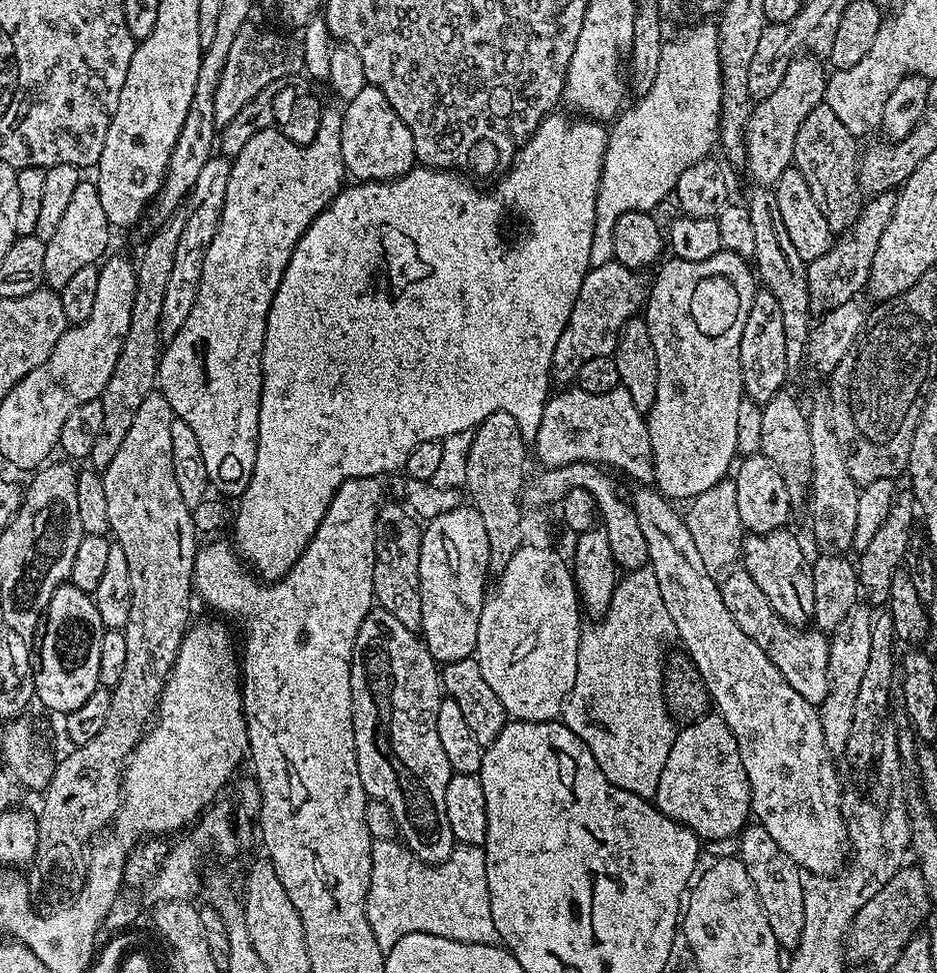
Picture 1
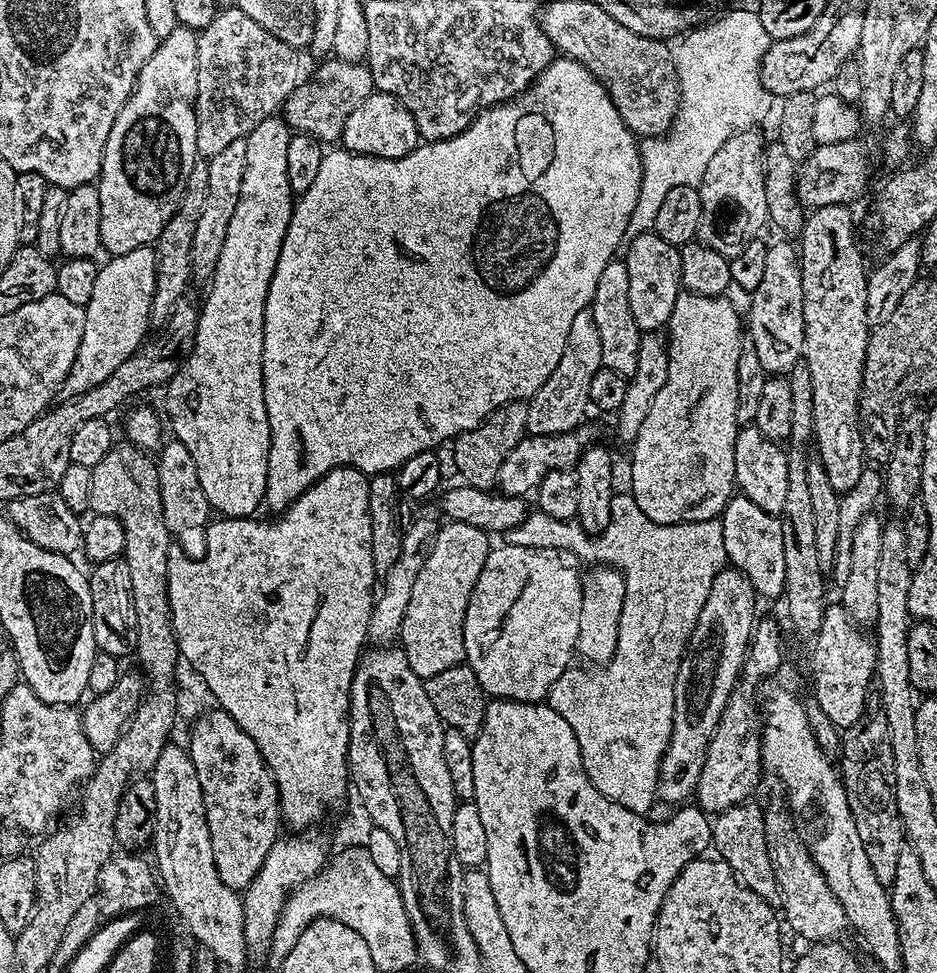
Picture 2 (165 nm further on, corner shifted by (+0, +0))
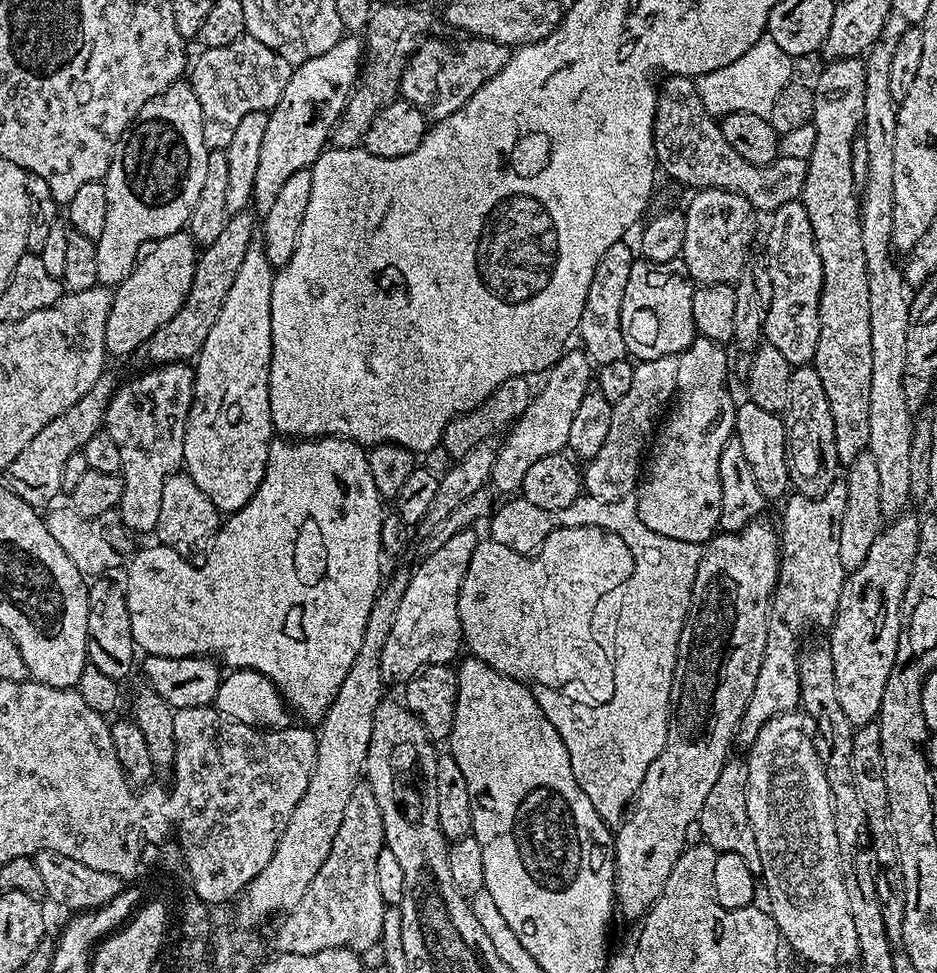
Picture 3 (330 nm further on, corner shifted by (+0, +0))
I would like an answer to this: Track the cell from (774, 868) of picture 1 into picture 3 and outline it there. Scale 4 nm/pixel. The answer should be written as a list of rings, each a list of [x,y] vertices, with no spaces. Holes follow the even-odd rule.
[[[730,758],[722,766],[722,774],[718,774],[718,779],[714,781],[714,787],[710,789],[706,802],[702,802],[699,821],[704,835],[703,843],[716,849],[717,853],[738,854],[752,873],[756,874],[760,872],[760,855],[758,854],[758,842],[754,838],[754,830],[750,826],[749,786],[750,774],[747,763],[743,759]]]

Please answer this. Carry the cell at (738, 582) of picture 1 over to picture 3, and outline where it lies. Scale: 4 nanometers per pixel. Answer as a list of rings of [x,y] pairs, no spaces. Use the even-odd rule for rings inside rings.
[[[901,514],[874,538],[870,554],[862,566],[845,575],[836,622],[830,629],[834,658],[834,678],[838,682],[838,702],[854,726],[868,726],[879,717],[882,690],[894,666],[900,641],[904,592],[910,582],[920,537],[919,519]]]

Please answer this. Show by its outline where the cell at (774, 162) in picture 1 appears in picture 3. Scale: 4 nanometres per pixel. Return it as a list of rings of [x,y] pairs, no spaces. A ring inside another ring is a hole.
[[[701,188],[693,196],[696,197],[689,202],[688,208],[683,209],[686,238],[680,255],[686,262],[686,270],[697,285],[732,284],[745,275],[757,213],[742,194],[730,190]]]

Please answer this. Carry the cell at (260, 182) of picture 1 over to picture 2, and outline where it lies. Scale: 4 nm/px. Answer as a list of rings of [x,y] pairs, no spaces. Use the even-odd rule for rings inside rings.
[[[273,114],[266,117],[250,134],[244,137],[246,142],[246,174],[242,174],[242,194],[238,198],[238,207],[234,209],[234,218],[230,218],[230,226],[226,228],[226,242],[222,242],[222,254],[218,258],[218,266],[214,270],[212,279],[207,285],[208,297],[204,304],[199,305],[200,317],[196,327],[194,346],[190,354],[184,359],[184,365],[174,374],[174,378],[168,381],[164,396],[164,408],[166,420],[172,423],[171,435],[190,450],[194,457],[194,466],[198,466],[198,482],[202,482],[202,494],[206,494],[209,509],[213,513],[224,518],[252,518],[264,504],[266,494],[266,470],[270,458],[270,418],[266,414],[266,402],[264,401],[264,379],[262,378],[262,350],[264,349],[264,319],[266,318],[266,294],[270,290],[270,278],[274,278],[274,266],[278,266],[278,254],[282,250],[282,238],[286,238],[286,230],[290,226],[290,218],[294,207],[294,193],[290,186],[290,178],[286,178],[286,146],[290,146],[290,138],[293,133],[288,123],[279,115]]]

